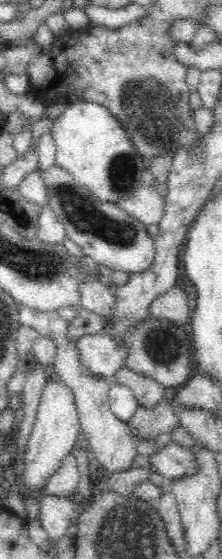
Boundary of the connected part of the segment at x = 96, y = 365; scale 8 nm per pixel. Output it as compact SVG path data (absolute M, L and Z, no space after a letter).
M104 333L84 334L75 343L80 367L91 378L108 379L124 367L128 346L118 347Z

